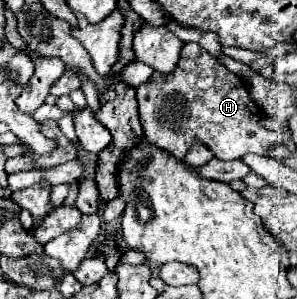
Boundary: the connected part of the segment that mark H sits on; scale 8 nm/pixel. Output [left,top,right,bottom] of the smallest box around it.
[136,43,272,159]

